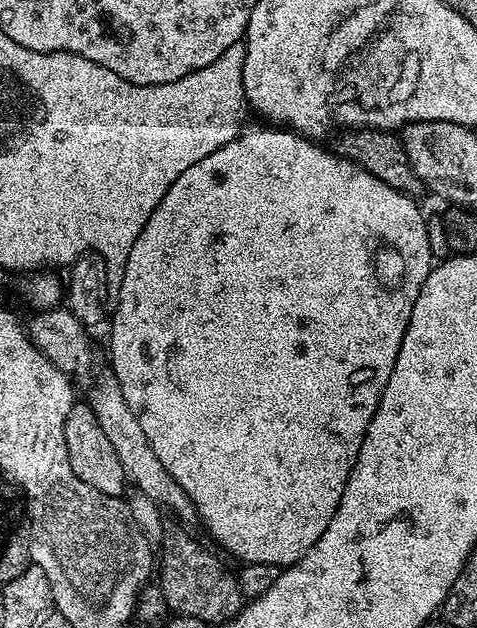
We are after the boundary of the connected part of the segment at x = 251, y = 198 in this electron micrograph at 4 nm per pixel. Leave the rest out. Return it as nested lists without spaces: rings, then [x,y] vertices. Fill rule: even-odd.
[[[264,127],[268,129],[252,129],[241,132],[226,147],[218,147],[206,159],[194,163],[194,167],[186,167],[178,179],[166,191],[162,203],[150,215],[146,227],[138,235],[134,247],[130,247],[130,259],[126,259],[126,271],[122,275],[122,287],[120,292],[115,294],[114,301],[117,301],[116,314],[111,314],[112,321],[112,365],[110,372],[118,379],[118,387],[122,387],[122,395],[134,411],[134,416],[138,418],[138,424],[142,426],[142,432],[146,434],[146,439],[150,439],[150,447],[154,447],[154,455],[158,455],[158,460],[162,462],[162,467],[174,475],[174,479],[190,495],[190,499],[196,508],[196,517],[204,520],[204,525],[208,528],[208,533],[225,549],[228,553],[233,553],[240,563],[266,563],[277,567],[287,567],[298,563],[310,547],[322,539],[322,531],[330,527],[330,519],[334,519],[334,511],[338,511],[338,503],[342,499],[342,491],[346,491],[346,483],[350,479],[350,471],[358,459],[358,451],[362,447],[362,439],[370,427],[370,419],[374,419],[374,411],[378,411],[378,403],[386,391],[386,383],[390,383],[390,375],[394,371],[394,363],[398,359],[398,351],[402,347],[402,339],[406,335],[406,327],[410,323],[410,311],[414,311],[414,299],[422,291],[422,283],[426,283],[426,275],[432,270],[434,258],[432,258],[432,241],[428,238],[428,225],[424,222],[424,213],[416,206],[417,202],[409,197],[407,193],[398,191],[382,179],[370,175],[362,166],[347,156],[339,157],[336,153],[331,153],[328,149],[323,149],[323,144],[315,140],[302,137],[299,133],[293,133],[284,127]]]

